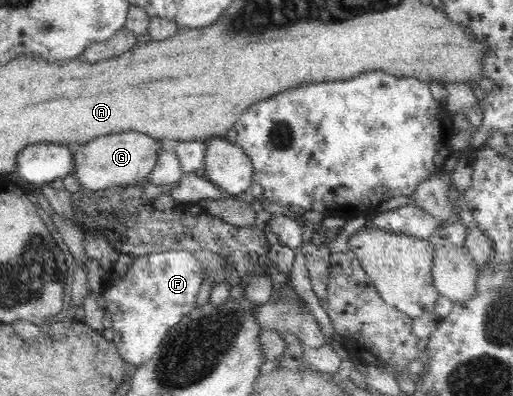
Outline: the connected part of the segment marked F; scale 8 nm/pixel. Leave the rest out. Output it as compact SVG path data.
M167 250L136 257L122 280L116 280L102 292L105 314L112 318L113 340L119 355L136 367L150 360L170 329L195 310L202 280L198 259L191 252Z

